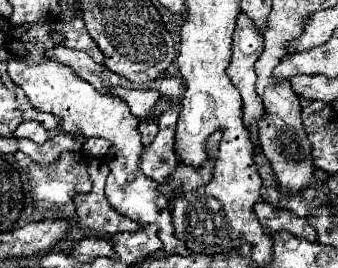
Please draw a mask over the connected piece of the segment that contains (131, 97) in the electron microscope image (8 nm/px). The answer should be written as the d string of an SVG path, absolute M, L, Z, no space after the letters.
M115 88L115 94L127 102L127 106L131 108L133 116L145 118L149 116L149 110L155 106L155 102L159 100L159 92L155 90L125 90L125 88Z

